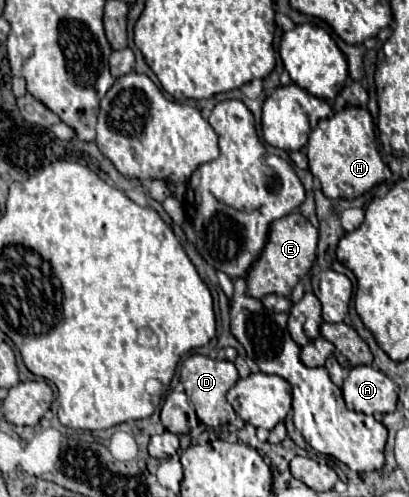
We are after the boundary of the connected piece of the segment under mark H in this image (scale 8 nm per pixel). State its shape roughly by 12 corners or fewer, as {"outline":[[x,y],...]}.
{"outline":[[368,109],[310,133],[310,173],[328,199],[390,179]]}

